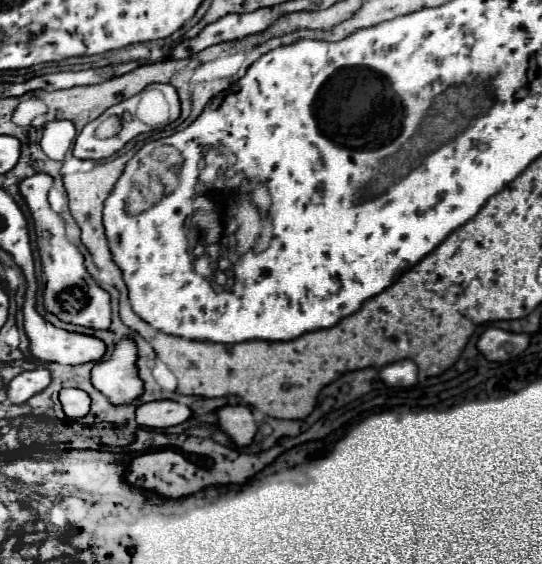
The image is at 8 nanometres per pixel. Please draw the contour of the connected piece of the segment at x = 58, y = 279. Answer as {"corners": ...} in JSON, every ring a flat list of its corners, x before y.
{"corners":[[34,174,20,182,20,194,24,196,36,226,38,248,42,256,42,268,46,274,46,290,44,290,44,308,58,316,62,322,106,330,110,326,110,296,104,292,94,278,84,268,84,258,74,244,66,240,64,220,56,214,48,204,48,190,52,186,52,178,48,174]]}

